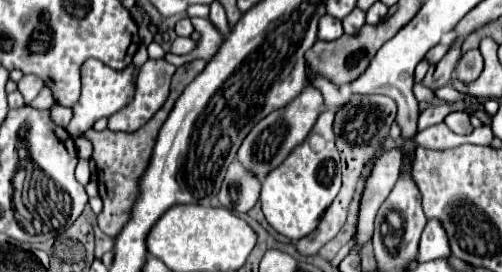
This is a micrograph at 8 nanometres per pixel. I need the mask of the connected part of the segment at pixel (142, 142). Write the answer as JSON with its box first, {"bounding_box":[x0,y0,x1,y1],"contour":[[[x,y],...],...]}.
{"bounding_box":[86,59,206,237],"contour":[[[196,59],[192,63],[186,63],[182,67],[176,69],[176,75],[172,77],[172,87],[170,87],[170,95],[164,103],[164,107],[144,125],[140,127],[136,133],[112,133],[110,129],[104,129],[104,131],[88,131],[86,137],[92,141],[94,145],[94,155],[92,159],[96,161],[96,167],[98,167],[98,177],[100,177],[100,191],[102,191],[102,201],[104,201],[104,209],[102,213],[98,215],[98,227],[106,233],[106,235],[112,235],[116,237],[122,227],[128,223],[130,219],[130,213],[132,213],[132,203],[136,203],[138,195],[140,195],[140,177],[142,173],[146,171],[144,167],[148,167],[148,161],[152,157],[152,149],[154,149],[154,143],[156,143],[156,137],[158,137],[158,131],[160,127],[164,125],[168,113],[172,111],[176,99],[180,97],[180,93],[184,91],[186,85],[192,83],[192,79],[196,75],[200,75],[206,67],[206,61],[202,59]]]}

